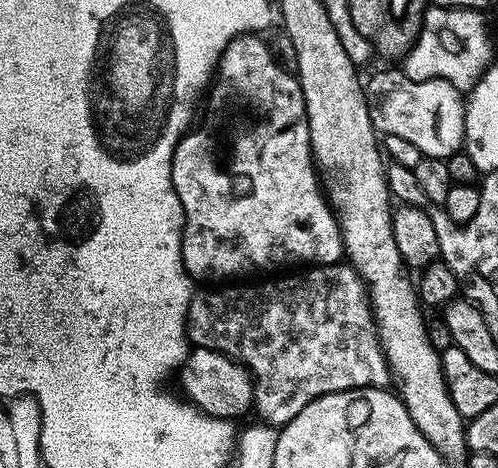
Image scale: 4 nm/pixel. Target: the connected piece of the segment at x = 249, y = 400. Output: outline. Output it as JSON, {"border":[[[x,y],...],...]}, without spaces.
{"border":[[[194,347],[180,368],[181,375],[183,391],[181,394],[206,415],[234,421],[237,420],[237,415],[251,410],[254,402],[254,380],[241,362],[212,349]]]}

